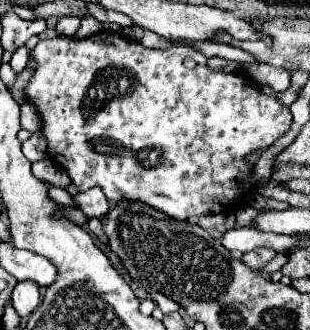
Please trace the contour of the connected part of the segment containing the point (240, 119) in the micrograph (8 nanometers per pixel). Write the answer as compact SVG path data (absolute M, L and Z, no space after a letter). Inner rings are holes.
M103 30L95 36L77 40L77 42L73 42L65 36L39 40L37 46L29 52L29 60L35 62L35 68L33 68L31 80L27 82L23 98L37 110L39 118L43 120L41 132L47 138L49 158L57 166L67 170L73 184L81 192L85 192L93 186L99 186L103 190L103 194L107 196L107 200L113 204L119 202L121 196L125 196L129 200L147 202L149 206L155 206L155 208L163 210L165 214L171 214L173 218L179 218L179 220L185 220L191 216L201 216L201 214L217 214L225 208L231 208L235 196L247 193L247 178L249 178L251 166L247 162L243 162L243 158L253 150L261 150L261 148L275 144L275 140L281 138L291 128L291 122L293 122L289 108L283 106L275 96L263 94L261 88L257 86L257 82L251 82L243 74L237 74L237 72L227 74L227 72L211 70L207 66L207 56L203 56L199 50L193 50L189 46L171 46L167 50L153 50L153 48L145 48L139 42L133 42L119 34ZM97 100L107 100L107 102L97 110Z

